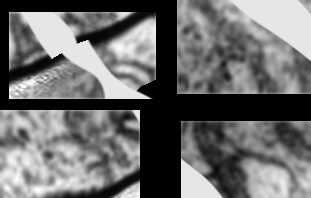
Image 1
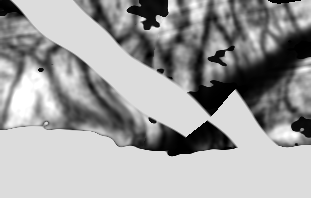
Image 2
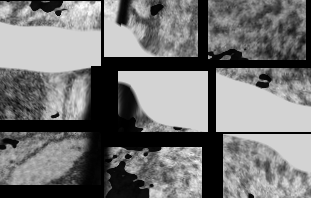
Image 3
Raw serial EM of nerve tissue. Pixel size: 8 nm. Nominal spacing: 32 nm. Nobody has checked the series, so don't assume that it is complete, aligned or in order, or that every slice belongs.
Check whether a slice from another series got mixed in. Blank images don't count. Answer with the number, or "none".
2

